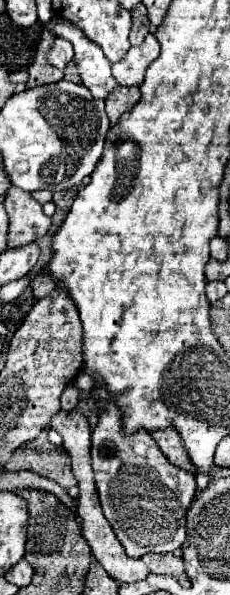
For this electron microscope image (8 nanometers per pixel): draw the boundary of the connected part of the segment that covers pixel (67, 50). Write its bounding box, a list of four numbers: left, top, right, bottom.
[48,38,74,70]

